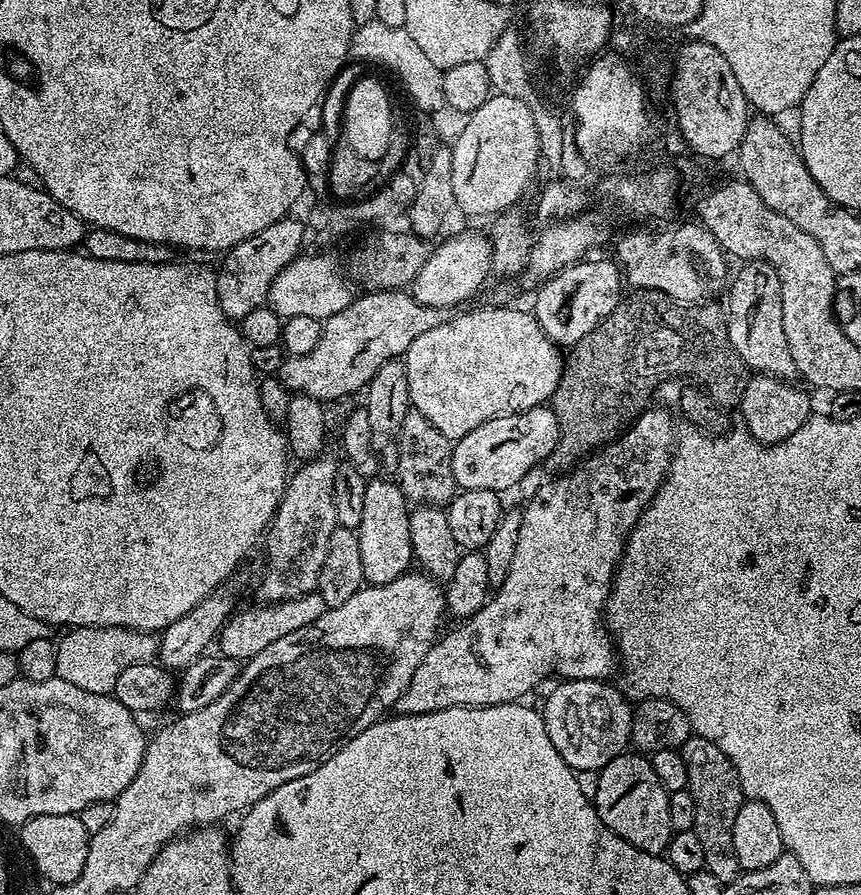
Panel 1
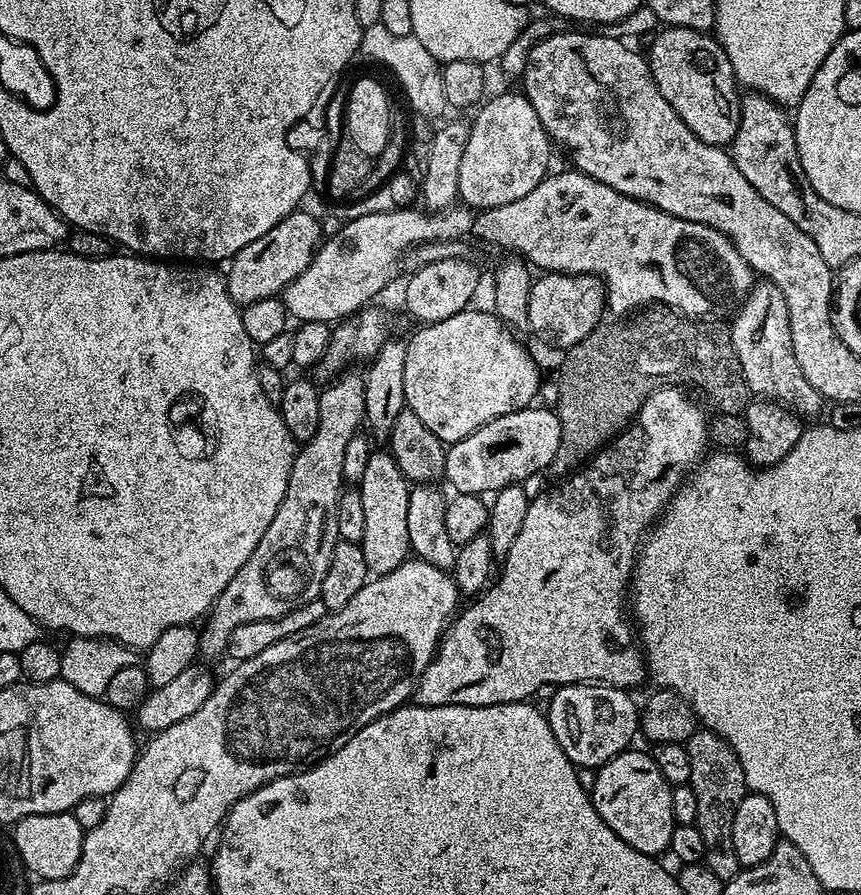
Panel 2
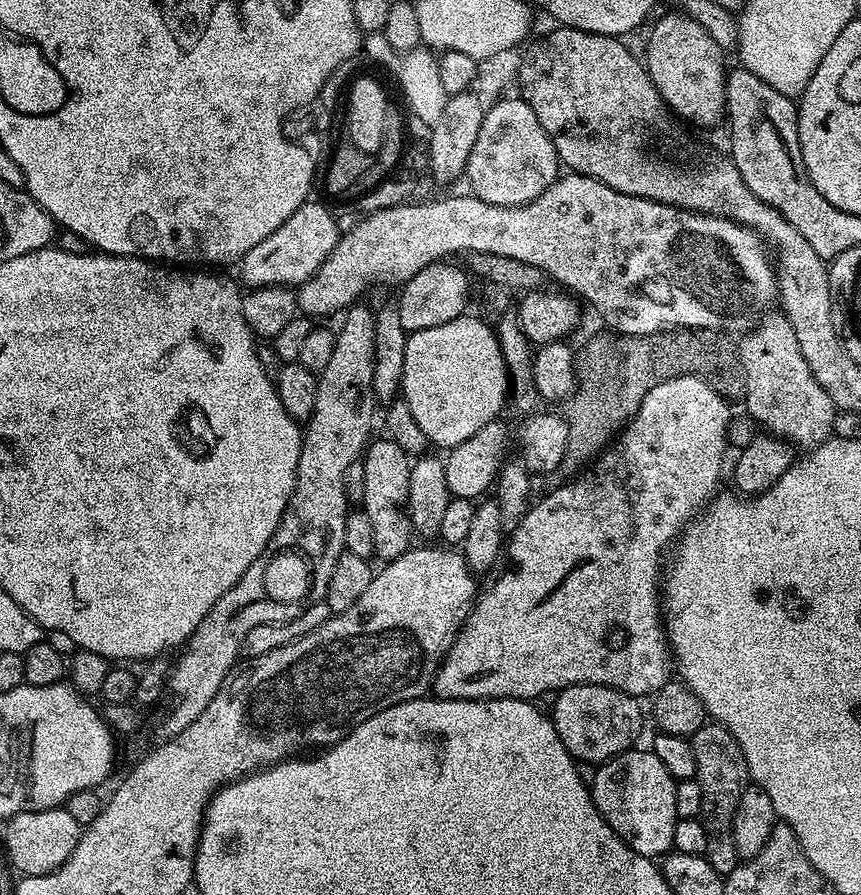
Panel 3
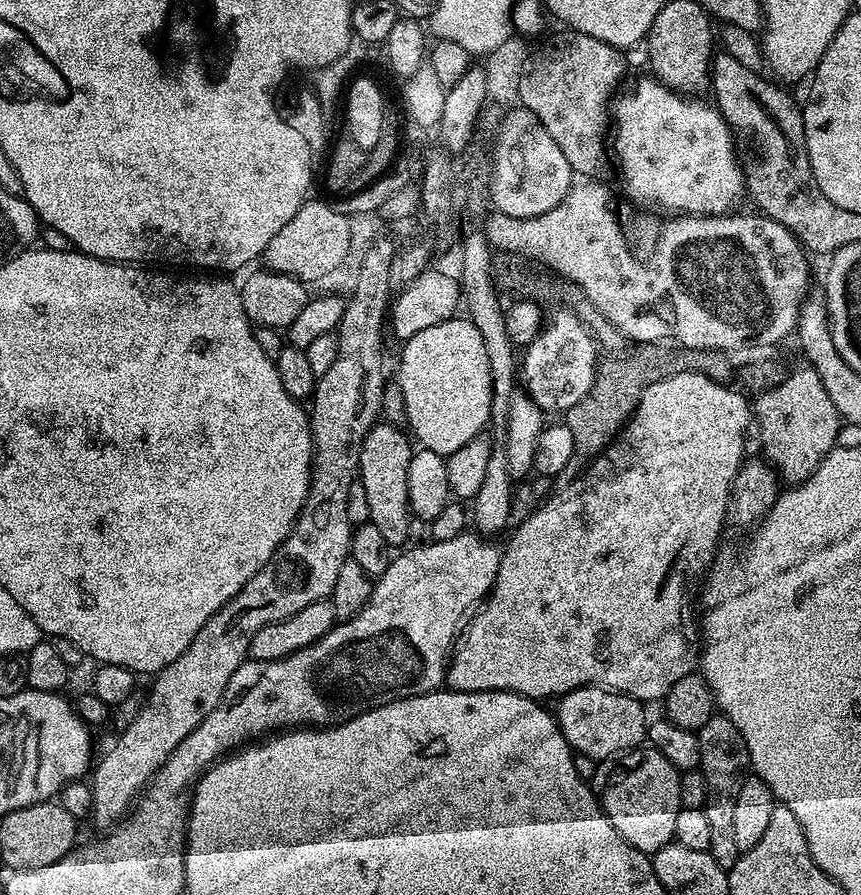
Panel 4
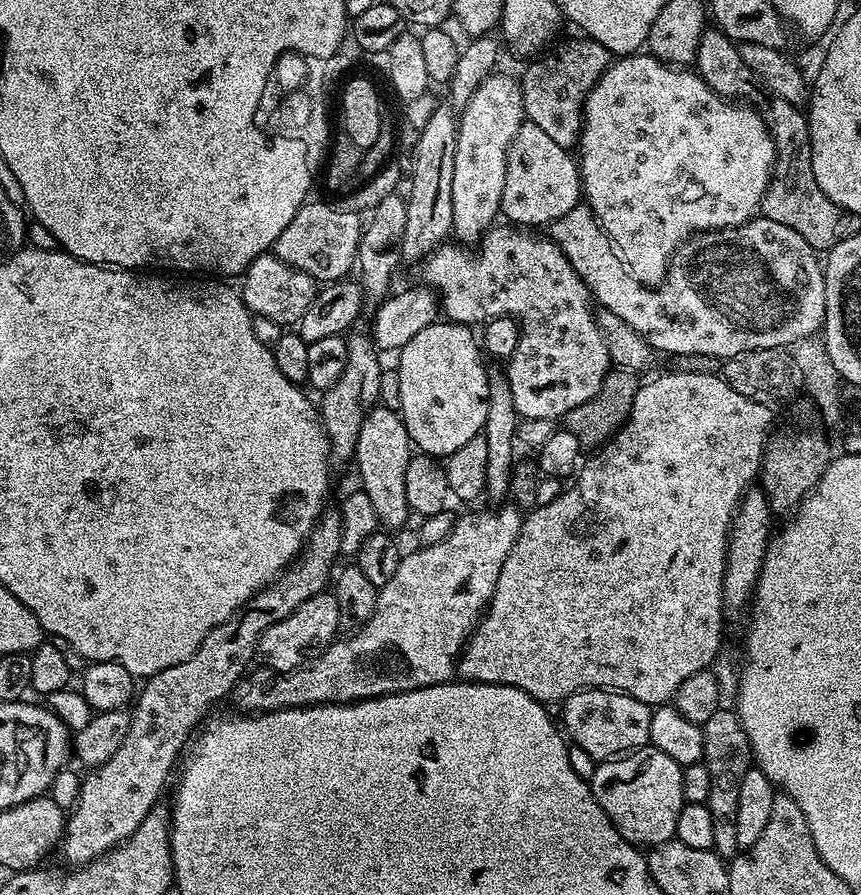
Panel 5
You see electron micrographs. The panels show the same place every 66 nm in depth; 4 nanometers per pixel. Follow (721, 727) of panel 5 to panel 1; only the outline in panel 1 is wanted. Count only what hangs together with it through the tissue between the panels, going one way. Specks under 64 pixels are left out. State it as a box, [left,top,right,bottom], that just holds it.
[679,734,746,877]

